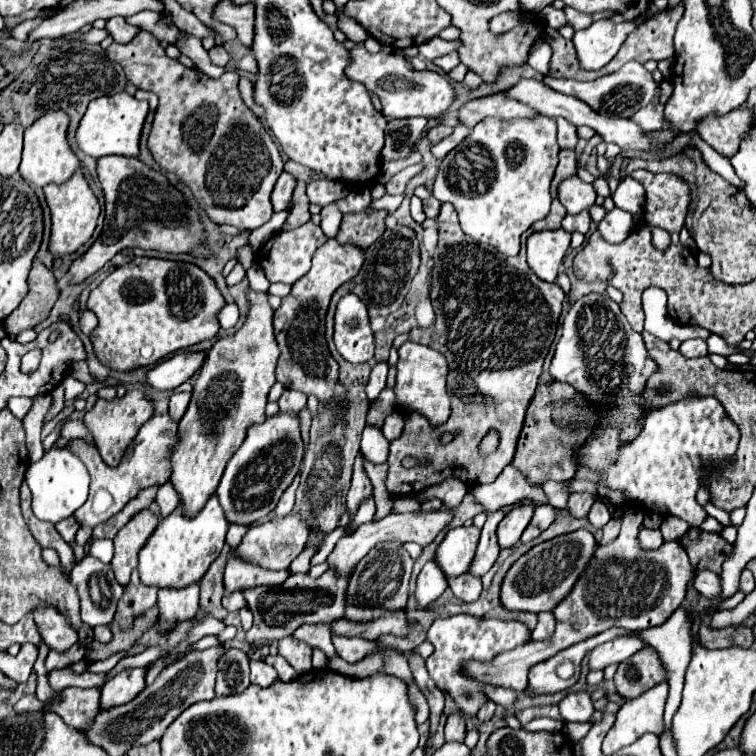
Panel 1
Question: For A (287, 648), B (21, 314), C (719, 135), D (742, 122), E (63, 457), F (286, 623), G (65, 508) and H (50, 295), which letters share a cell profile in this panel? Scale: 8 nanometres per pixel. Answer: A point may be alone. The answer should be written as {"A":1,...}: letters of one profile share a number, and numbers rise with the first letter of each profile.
{"A":1,"B":2,"C":3,"D":3,"E":4,"F":5,"G":4,"H":2}

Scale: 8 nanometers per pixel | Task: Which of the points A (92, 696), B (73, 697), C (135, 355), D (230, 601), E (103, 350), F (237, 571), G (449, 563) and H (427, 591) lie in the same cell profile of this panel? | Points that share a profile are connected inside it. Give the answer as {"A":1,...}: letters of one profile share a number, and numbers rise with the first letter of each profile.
{"A":1,"B":1,"C":2,"D":3,"E":2,"F":4,"G":5,"H":6}

